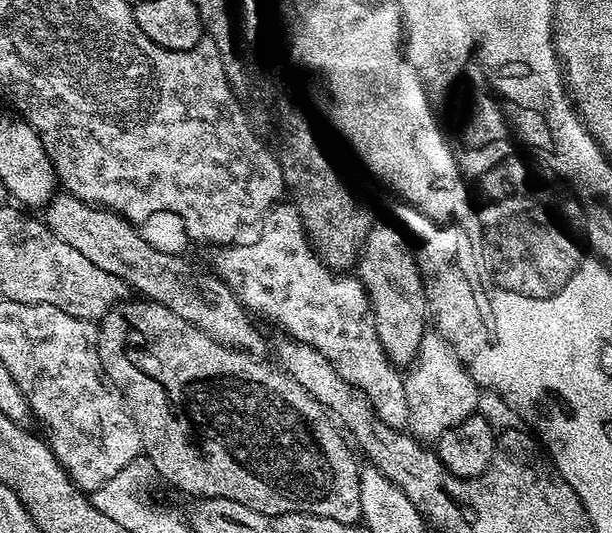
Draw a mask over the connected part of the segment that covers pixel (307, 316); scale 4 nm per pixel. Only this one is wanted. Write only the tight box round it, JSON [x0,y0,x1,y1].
[216,202,408,430]

